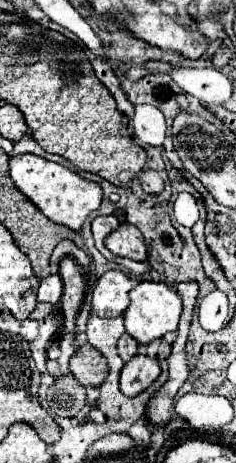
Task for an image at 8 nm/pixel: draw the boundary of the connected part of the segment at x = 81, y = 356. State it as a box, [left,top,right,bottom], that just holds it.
[69,344,109,386]

